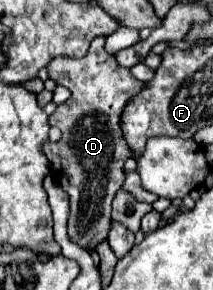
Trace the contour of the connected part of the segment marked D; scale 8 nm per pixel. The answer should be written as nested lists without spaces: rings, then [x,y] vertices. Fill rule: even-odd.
[[[94,38],[84,58],[54,58],[48,66],[48,78],[66,86],[70,98],[50,114],[50,126],[58,126],[62,138],[58,142],[44,142],[42,152],[50,162],[52,176],[58,178],[70,196],[68,238],[92,252],[98,242],[108,238],[112,200],[124,184],[124,162],[134,156],[122,136],[120,116],[126,102],[142,90],[144,82],[118,66],[114,56],[104,50],[104,38]]]

